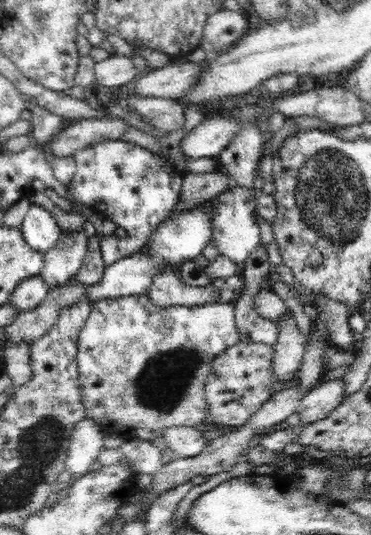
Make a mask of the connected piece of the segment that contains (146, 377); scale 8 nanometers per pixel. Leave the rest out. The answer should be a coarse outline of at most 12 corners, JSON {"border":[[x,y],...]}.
{"border":[[100,299],[76,363],[86,418],[154,440],[208,418],[234,303]]}

